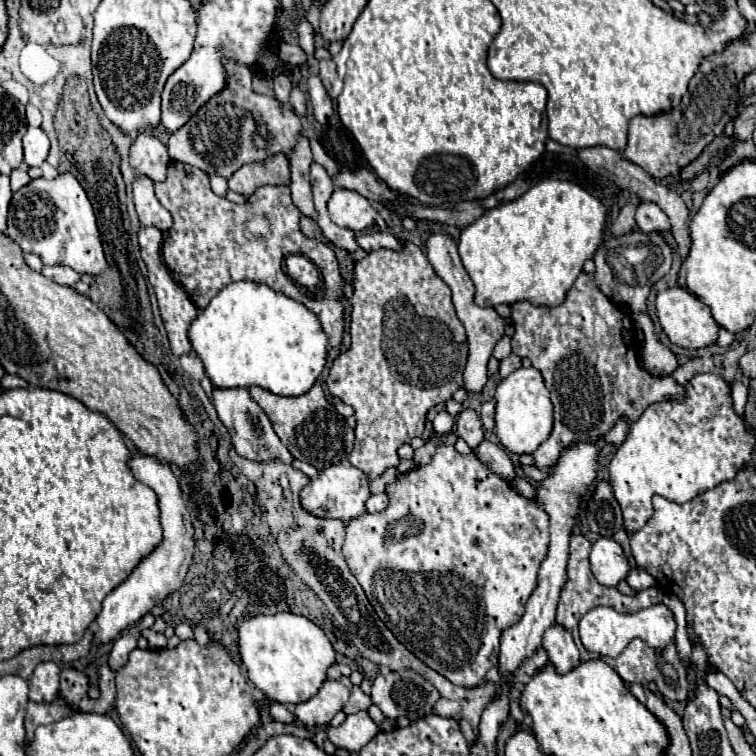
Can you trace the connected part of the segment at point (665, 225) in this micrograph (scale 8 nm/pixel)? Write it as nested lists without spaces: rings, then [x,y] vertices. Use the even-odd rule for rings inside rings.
[[[642,202],[638,212],[636,212],[636,224],[644,232],[664,232],[670,230],[668,216],[652,202]]]

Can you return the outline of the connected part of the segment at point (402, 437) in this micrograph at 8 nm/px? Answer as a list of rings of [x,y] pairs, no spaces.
[[[406,242],[402,246],[400,252],[392,252],[392,250],[376,250],[376,252],[370,252],[364,260],[356,262],[356,268],[354,268],[354,274],[356,274],[356,280],[354,280],[354,294],[350,298],[352,302],[352,312],[350,312],[350,336],[352,336],[352,344],[350,348],[340,354],[332,368],[330,368],[330,376],[326,380],[328,384],[328,390],[332,396],[340,398],[344,404],[350,404],[354,408],[354,416],[358,420],[356,424],[356,444],[354,444],[354,450],[352,454],[348,456],[350,464],[360,468],[370,480],[378,478],[384,474],[384,470],[388,470],[390,466],[398,466],[400,464],[400,458],[398,458],[398,446],[402,446],[404,442],[410,442],[414,436],[420,436],[424,432],[424,422],[426,422],[426,412],[428,408],[436,406],[438,402],[446,402],[450,400],[450,396],[454,394],[454,390],[462,388],[462,370],[466,366],[466,356],[468,356],[468,344],[466,344],[466,332],[464,332],[464,326],[462,322],[458,320],[456,312],[454,312],[454,306],[452,306],[452,300],[450,300],[450,288],[448,284],[432,270],[432,264],[428,262],[426,254],[412,242]]]

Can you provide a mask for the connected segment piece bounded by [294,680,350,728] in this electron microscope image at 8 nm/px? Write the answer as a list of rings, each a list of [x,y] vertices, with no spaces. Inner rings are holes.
[[[326,680],[314,698],[294,706],[294,714],[308,728],[328,726],[334,714],[348,702],[348,696],[350,690],[342,682]]]

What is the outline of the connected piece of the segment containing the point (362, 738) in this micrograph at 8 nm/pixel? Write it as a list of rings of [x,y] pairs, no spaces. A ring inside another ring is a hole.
[[[360,710],[360,712],[356,712],[356,714],[350,714],[350,716],[346,716],[346,720],[340,724],[340,726],[336,726],[336,728],[328,728],[328,738],[330,738],[330,742],[336,746],[336,748],[346,748],[348,752],[358,752],[364,744],[368,744],[376,734],[380,732],[380,728],[378,728],[378,724],[370,718],[370,714],[368,714],[368,710]]]

